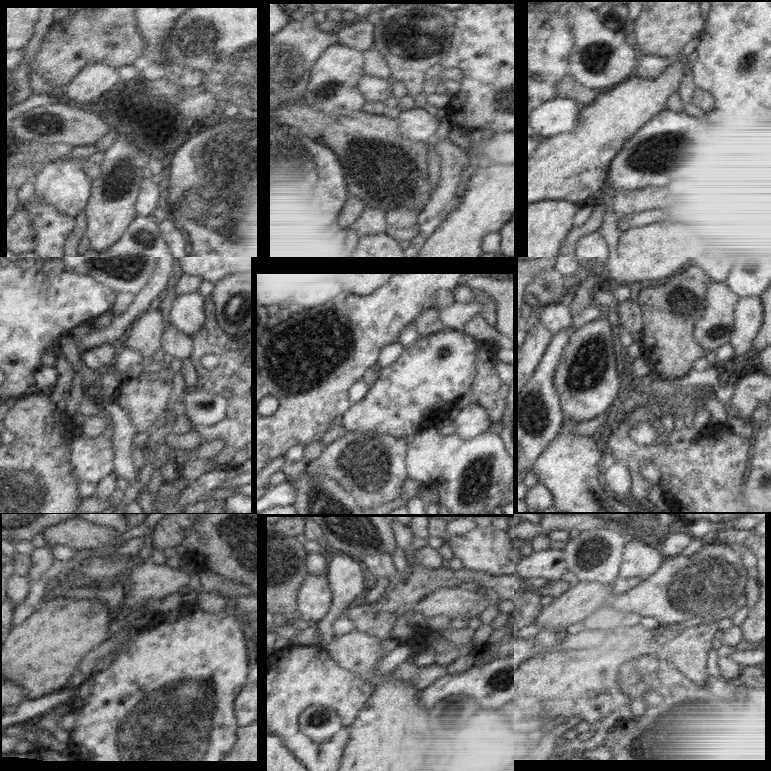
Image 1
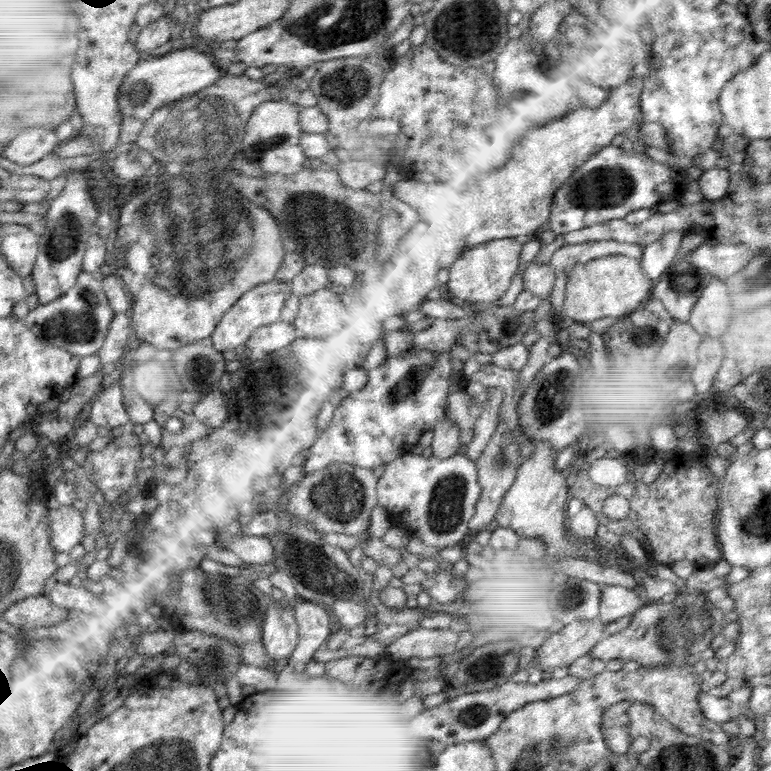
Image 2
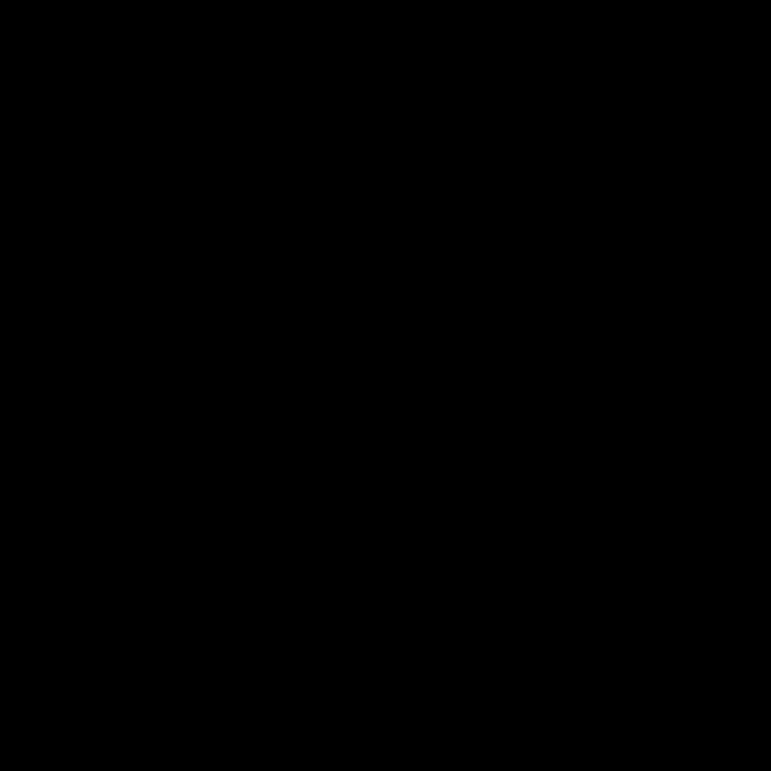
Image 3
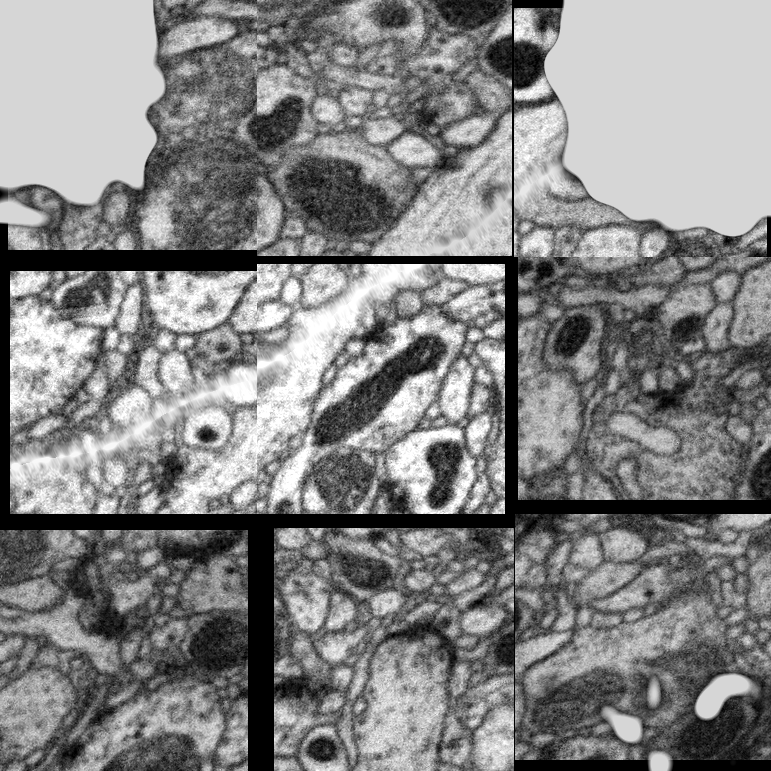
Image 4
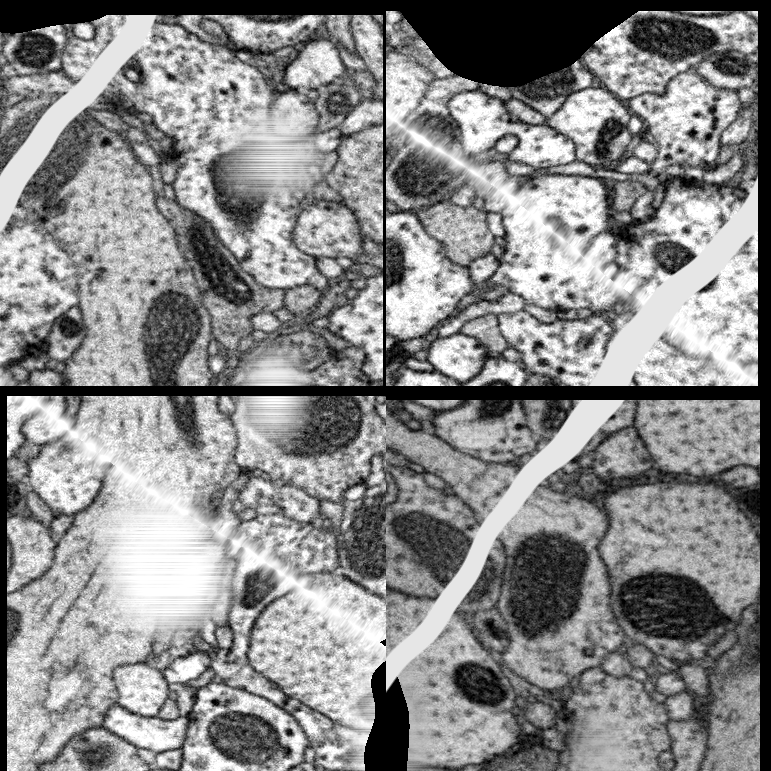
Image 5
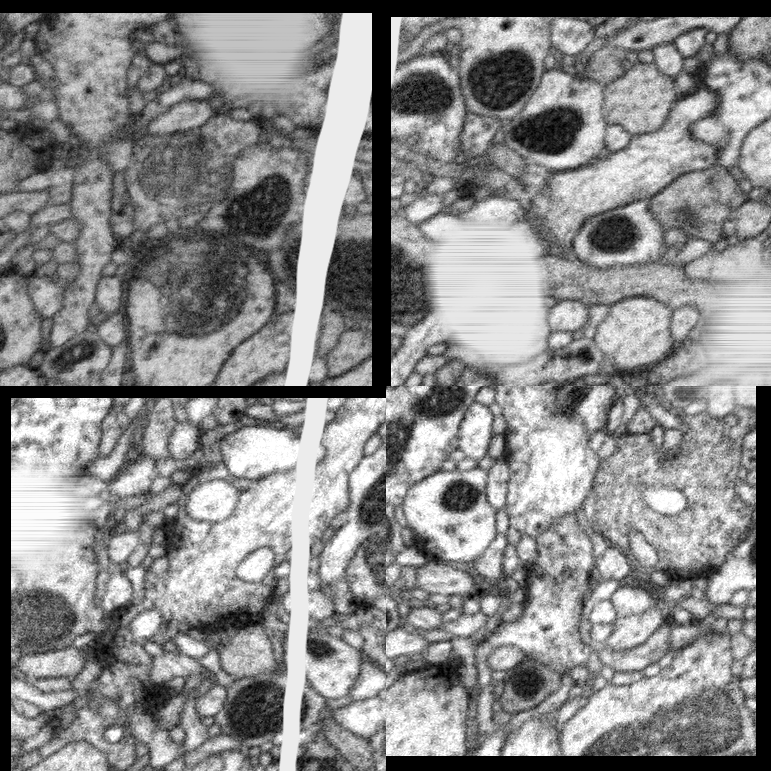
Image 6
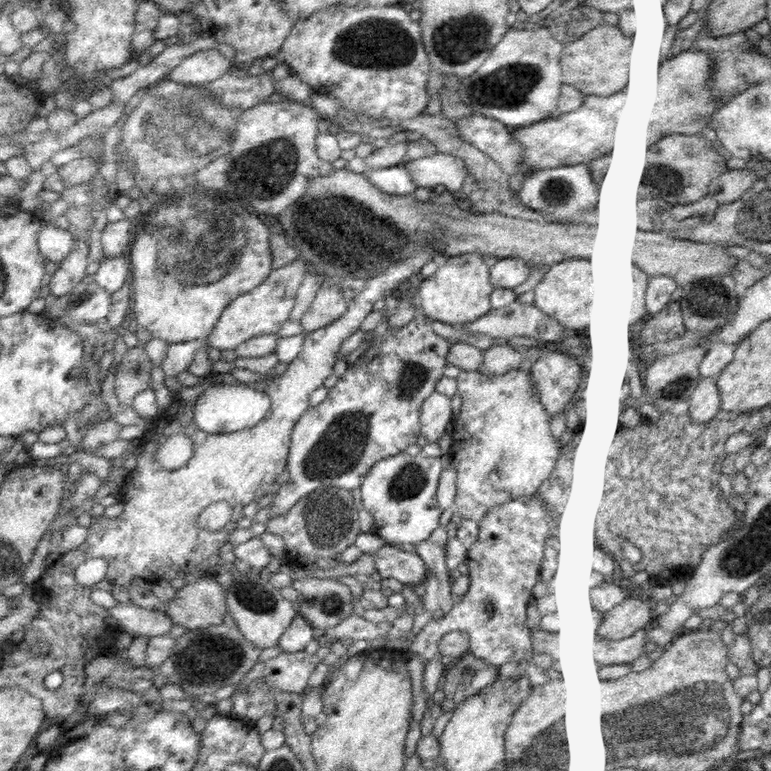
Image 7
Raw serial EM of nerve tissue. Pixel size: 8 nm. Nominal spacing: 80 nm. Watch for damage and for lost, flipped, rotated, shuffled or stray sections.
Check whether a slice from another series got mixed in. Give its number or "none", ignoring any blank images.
5

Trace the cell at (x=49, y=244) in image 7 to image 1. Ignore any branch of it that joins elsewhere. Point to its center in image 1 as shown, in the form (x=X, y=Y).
(x=64, y=184)

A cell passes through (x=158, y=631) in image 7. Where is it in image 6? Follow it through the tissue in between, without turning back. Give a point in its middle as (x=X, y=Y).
(x=170, y=665)

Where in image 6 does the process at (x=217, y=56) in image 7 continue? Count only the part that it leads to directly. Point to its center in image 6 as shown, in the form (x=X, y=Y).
(x=184, y=116)

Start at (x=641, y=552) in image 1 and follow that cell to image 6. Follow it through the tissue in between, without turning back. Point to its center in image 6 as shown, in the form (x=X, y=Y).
(x=628, y=600)

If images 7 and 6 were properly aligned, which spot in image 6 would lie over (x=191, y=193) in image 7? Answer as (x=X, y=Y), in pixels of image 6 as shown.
(x=189, y=241)

